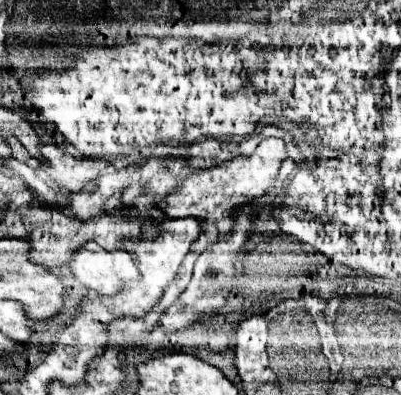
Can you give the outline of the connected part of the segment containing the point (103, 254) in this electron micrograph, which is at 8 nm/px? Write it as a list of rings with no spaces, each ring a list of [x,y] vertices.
[[[98,243],[80,247],[70,261],[70,269],[82,285],[104,297],[118,295],[120,285],[126,281],[142,279],[128,251],[106,251]]]

